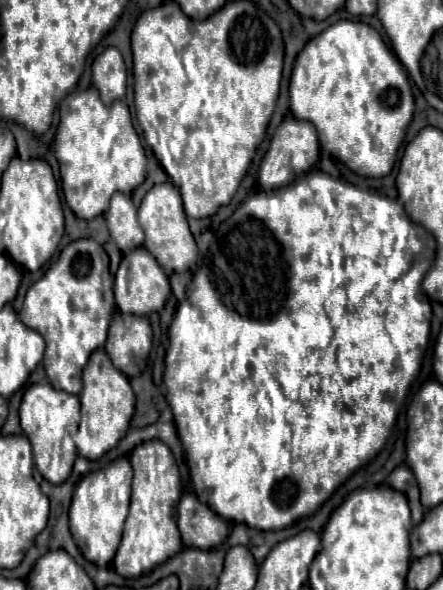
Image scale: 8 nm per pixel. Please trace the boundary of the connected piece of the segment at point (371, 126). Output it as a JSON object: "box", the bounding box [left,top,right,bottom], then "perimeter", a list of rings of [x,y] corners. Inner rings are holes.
{"box":[290,21,414,177],"perimeter":[[[338,21],[324,33],[312,37],[298,53],[290,79],[290,109],[296,119],[310,121],[320,139],[320,147],[362,177],[384,177],[392,171],[398,147],[414,113],[414,97],[408,75],[390,53],[378,31],[366,23]]]}

